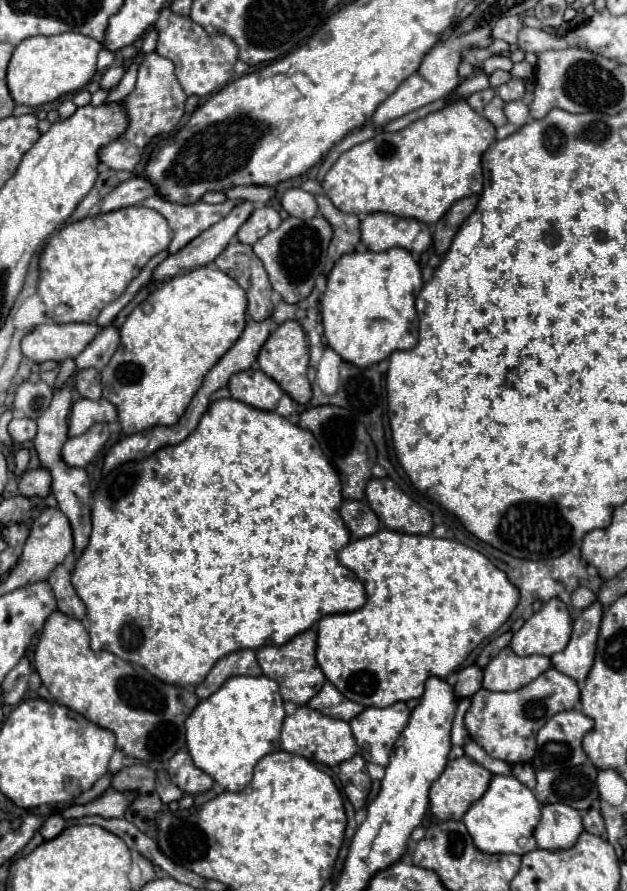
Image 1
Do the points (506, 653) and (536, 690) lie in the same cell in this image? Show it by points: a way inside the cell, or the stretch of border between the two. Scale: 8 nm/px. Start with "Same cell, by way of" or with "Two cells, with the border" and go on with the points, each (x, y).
Two cells, with the border (482, 688), (492, 692), (513, 692), (527, 686), (532, 680), (536, 680), (540, 674), (549, 670), (552, 666)

